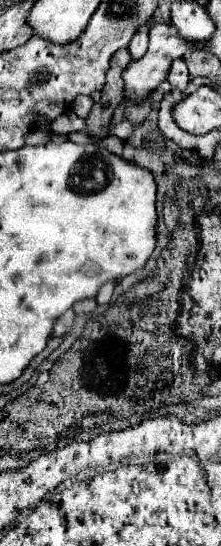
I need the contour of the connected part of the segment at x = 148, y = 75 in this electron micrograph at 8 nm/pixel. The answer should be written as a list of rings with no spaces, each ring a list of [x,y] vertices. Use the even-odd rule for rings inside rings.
[[[156,23],[156,25],[152,25],[152,29],[150,29],[150,43],[148,43],[148,51],[146,51],[146,55],[142,57],[142,59],[138,59],[138,61],[132,61],[128,67],[126,67],[126,71],[124,71],[124,93],[126,93],[126,97],[132,97],[132,99],[136,99],[136,101],[142,101],[142,99],[146,99],[148,95],[150,95],[150,91],[152,89],[156,89],[164,79],[166,79],[166,75],[168,75],[168,67],[170,67],[170,63],[174,61],[174,59],[180,59],[180,57],[184,57],[188,51],[192,51],[194,49],[194,45],[188,45],[188,41],[184,41],[184,39],[180,39],[180,35],[176,33],[176,27],[172,25],[172,23]]]

